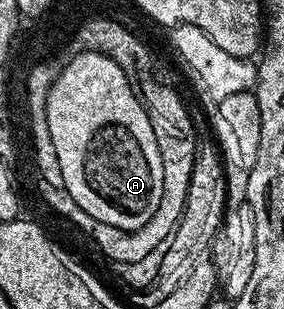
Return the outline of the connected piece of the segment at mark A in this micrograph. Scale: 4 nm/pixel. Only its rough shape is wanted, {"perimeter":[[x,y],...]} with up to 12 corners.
{"perimeter":[[68,57],[48,94],[63,188],[149,224],[161,152],[123,69]]}

